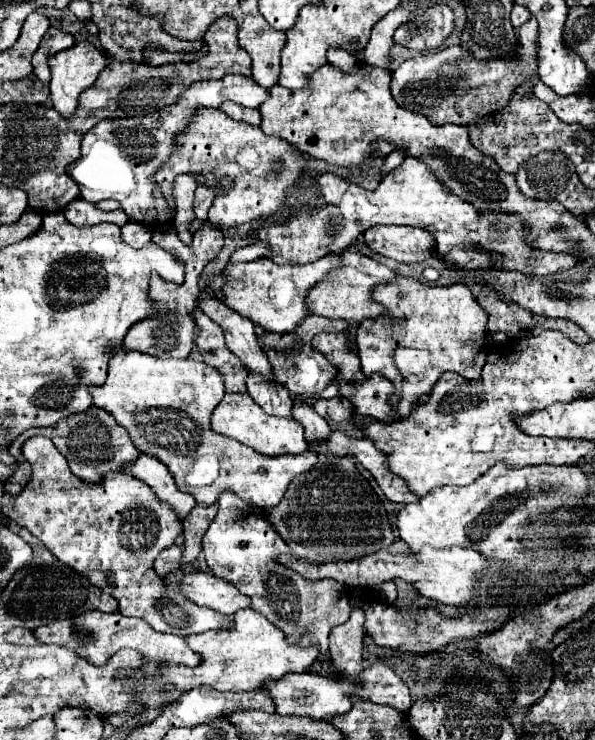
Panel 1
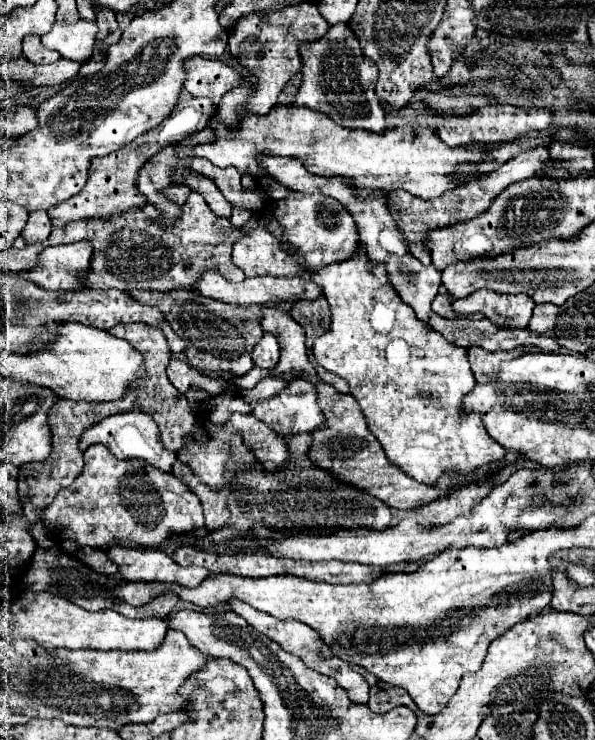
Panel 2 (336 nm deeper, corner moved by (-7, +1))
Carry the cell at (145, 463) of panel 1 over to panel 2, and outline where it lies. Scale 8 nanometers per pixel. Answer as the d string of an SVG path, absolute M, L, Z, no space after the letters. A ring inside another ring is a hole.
M126 410L122 414L112 414L110 418L104 418L102 422L98 422L98 426L92 426L90 430L84 430L82 432L82 452L90 444L104 444L120 460L132 460L132 458L144 460L144 462L156 466L162 472L170 472L172 464L176 460L176 454L172 450L164 448L156 422L144 410Z

